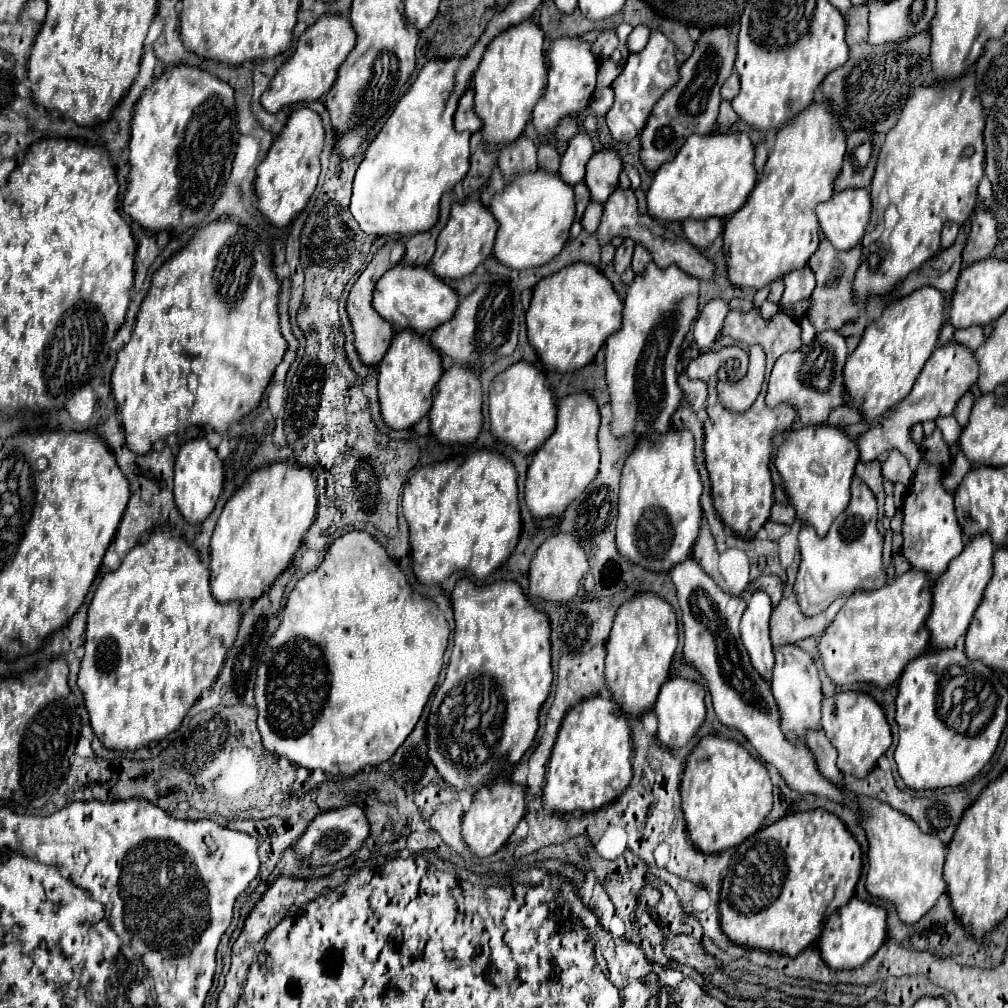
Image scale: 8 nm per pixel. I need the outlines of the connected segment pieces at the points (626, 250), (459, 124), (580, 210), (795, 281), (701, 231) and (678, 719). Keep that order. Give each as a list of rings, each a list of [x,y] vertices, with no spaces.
[[[624,238],[622,244],[616,248],[616,254],[614,254],[614,268],[618,274],[622,274],[630,262],[632,262],[632,248],[634,248],[634,240],[632,238]]]
[[[468,88],[464,96],[458,102],[458,110],[454,114],[456,118],[456,130],[458,132],[470,132],[476,134],[482,130],[482,120],[474,112],[474,92]]]
[[[580,182],[580,184],[574,186],[574,192],[576,192],[576,218],[580,220],[582,214],[584,214],[584,208],[590,202],[590,190],[588,190],[588,186],[584,182]]]
[[[808,266],[800,268],[800,270],[792,270],[788,274],[784,274],[784,294],[780,300],[780,306],[792,306],[800,300],[810,298],[812,290],[814,290],[814,274]]]
[[[688,218],[682,222],[682,230],[692,246],[708,248],[714,242],[714,238],[720,234],[722,222],[720,222],[720,218],[706,218],[706,220]]]
[[[670,678],[662,688],[654,704],[654,712],[658,714],[658,742],[664,748],[680,748],[684,746],[700,728],[700,724],[706,718],[706,708],[704,708],[704,688],[686,678]]]

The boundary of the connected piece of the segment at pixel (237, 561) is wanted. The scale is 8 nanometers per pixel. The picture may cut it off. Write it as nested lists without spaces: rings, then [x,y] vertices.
[[[272,462],[252,476],[226,502],[210,544],[210,586],[218,602],[254,600],[282,574],[316,516],[316,478],[296,462]]]

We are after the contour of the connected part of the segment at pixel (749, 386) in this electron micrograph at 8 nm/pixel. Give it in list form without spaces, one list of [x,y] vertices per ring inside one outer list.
[[[752,346],[752,368],[748,368],[746,376],[734,384],[718,384],[720,400],[726,404],[728,410],[742,412],[750,404],[754,404],[760,384],[764,378],[764,350],[760,346]]]

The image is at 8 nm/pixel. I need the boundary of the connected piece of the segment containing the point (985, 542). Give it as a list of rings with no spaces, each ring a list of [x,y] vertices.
[[[978,536],[976,540],[970,540],[964,546],[962,554],[956,560],[952,560],[946,572],[936,580],[932,612],[926,620],[934,648],[952,648],[956,640],[966,634],[968,624],[982,600],[984,588],[992,578],[992,556],[994,556],[992,540],[988,540],[988,536]]]

